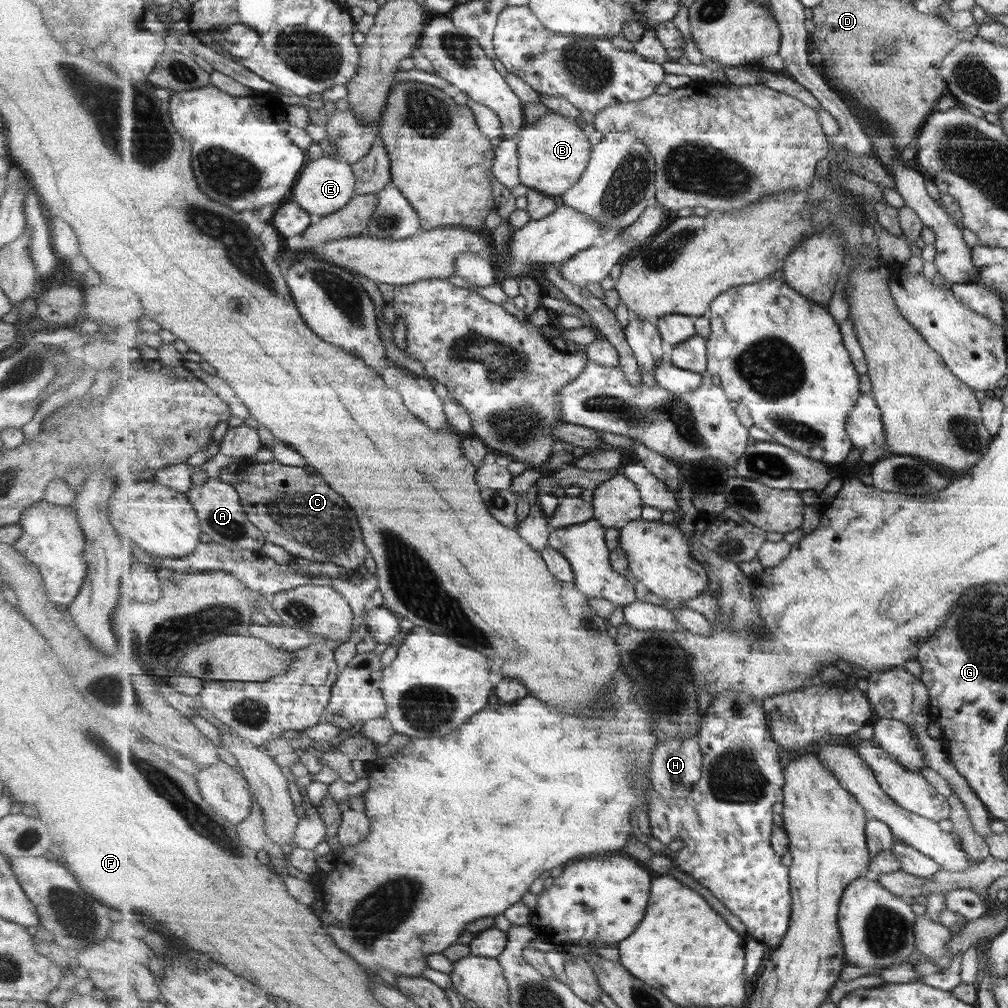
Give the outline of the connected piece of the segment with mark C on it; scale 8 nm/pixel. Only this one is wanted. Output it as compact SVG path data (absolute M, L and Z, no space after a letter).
M273 459L267 464L240 465L240 481L234 486L240 494L245 512L264 534L265 540L282 546L291 554L314 562L332 562L345 571L354 571L365 564L370 550L365 544L355 509L323 477L299 466L285 466Z

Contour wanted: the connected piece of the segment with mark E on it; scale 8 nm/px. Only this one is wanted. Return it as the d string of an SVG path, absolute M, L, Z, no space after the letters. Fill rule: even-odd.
M322 156L306 163L306 168L303 168L295 183L292 198L293 202L303 207L303 210L321 217L327 216L350 204L351 199L356 195L355 185L357 184L354 167L350 163Z

